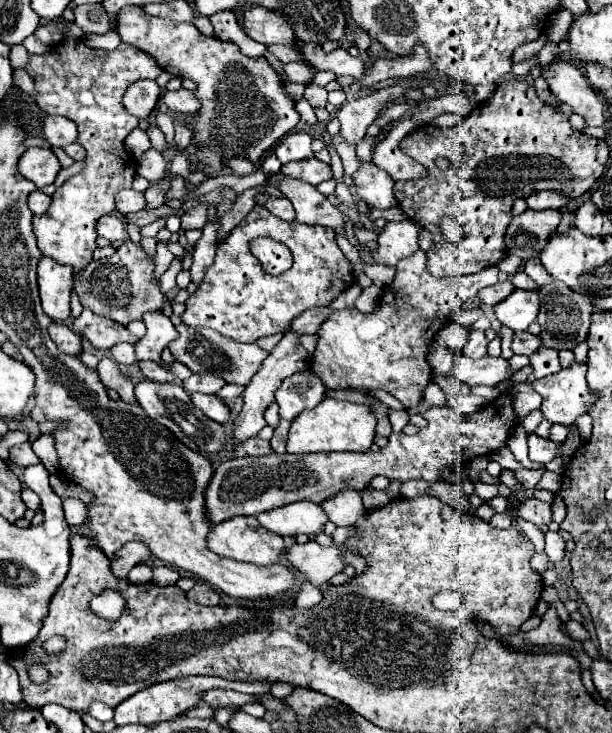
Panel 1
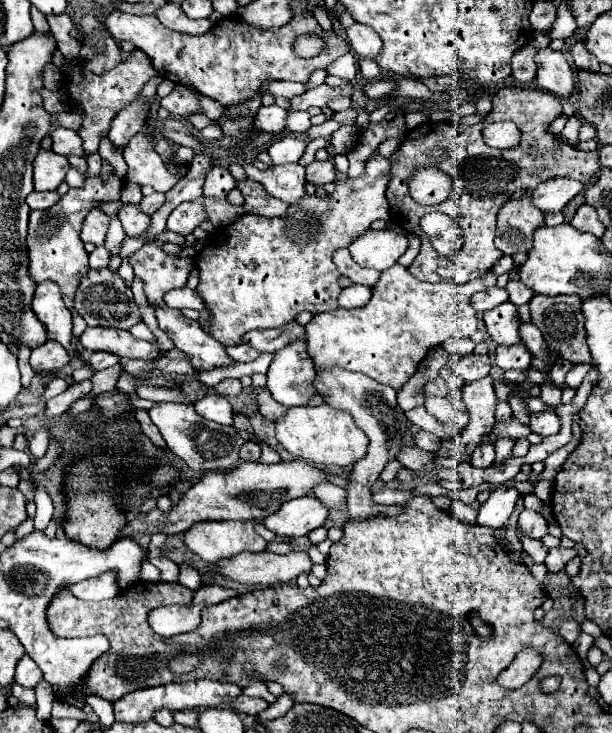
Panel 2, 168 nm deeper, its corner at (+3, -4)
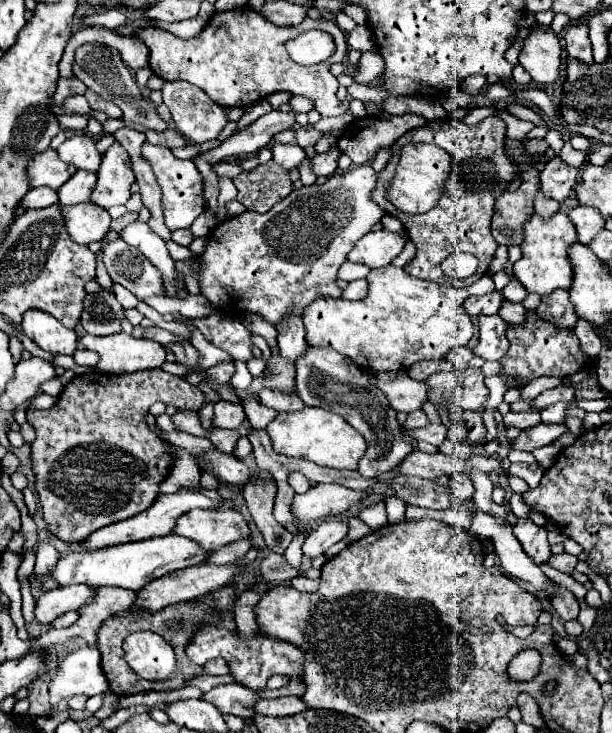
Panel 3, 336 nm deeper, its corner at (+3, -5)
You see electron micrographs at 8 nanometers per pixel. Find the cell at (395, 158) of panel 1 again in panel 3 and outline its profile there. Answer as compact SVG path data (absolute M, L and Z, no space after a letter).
M369 165L353 167L347 173L331 175L323 185L309 185L301 189L293 189L283 201L279 201L267 213L245 211L237 217L231 217L219 223L211 235L203 259L201 269L201 293L213 303L217 311L241 315L243 313L259 313L269 323L277 323L285 311L303 313L303 309L315 297L341 297L341 289L335 285L337 269L347 261L347 253L353 249L355 241L371 231L375 223L385 215L379 205L375 205L369 197L375 185L375 171Z

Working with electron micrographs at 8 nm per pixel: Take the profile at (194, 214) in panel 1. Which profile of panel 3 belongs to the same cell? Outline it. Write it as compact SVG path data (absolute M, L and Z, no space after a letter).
M143 143L141 145L141 157L151 165L151 171L161 187L161 205L163 205L163 217L165 225L171 231L191 227L191 223L205 211L205 201L203 201L203 177L197 171L193 161L181 161L177 159L171 149L161 147L161 145L151 145Z

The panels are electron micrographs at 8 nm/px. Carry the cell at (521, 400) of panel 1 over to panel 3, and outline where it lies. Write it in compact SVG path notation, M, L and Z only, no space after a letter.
M575 401L569 403L557 403L557 405L549 405L547 409L541 411L541 423L545 425L561 425L567 419L567 407L573 407Z

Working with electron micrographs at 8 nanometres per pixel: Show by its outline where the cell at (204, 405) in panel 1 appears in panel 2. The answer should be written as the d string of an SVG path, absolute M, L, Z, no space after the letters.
M205 394L201 400L193 402L197 414L205 416L207 420L213 420L217 424L233 424L233 408L227 398L219 394Z

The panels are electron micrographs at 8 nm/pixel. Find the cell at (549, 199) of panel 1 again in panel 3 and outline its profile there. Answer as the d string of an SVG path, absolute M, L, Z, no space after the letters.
M553 157L547 163L547 167L541 171L539 179L541 179L543 195L561 203L563 199L569 197L569 191L577 183L577 169L563 163L559 157Z

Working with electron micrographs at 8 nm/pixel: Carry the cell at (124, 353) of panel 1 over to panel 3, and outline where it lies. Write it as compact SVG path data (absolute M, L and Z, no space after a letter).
M77 349L73 353L73 359L77 365L85 365L85 367L93 367L97 363L97 357L93 351L87 351L87 349Z

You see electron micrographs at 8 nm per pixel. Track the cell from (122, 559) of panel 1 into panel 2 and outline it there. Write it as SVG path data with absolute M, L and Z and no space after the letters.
M103 572L97 578L77 582L69 588L81 600L107 600L107 598L117 596L117 574L115 572Z

